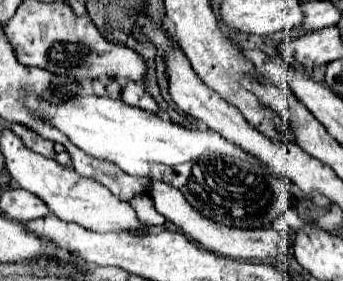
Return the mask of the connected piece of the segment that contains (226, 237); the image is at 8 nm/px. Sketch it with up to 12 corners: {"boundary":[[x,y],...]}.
{"boundary":[[164,181],[148,197],[184,235],[232,259],[274,259],[292,231],[234,229],[202,217]]}

